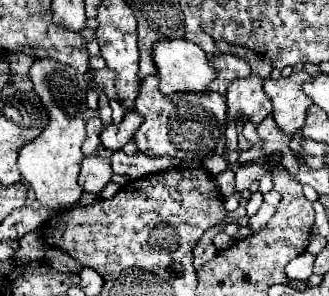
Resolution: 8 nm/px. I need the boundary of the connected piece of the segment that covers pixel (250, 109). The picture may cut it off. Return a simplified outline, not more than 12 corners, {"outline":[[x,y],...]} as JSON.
{"outline":[[254,74],[226,92],[228,122],[242,118],[258,126],[272,112]]}

